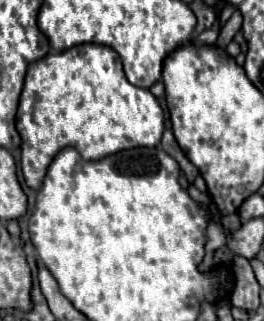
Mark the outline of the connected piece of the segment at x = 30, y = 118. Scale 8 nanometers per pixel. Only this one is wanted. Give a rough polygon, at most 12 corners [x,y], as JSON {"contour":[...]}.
{"contour":[[112,48],[30,64],[16,129],[40,190],[60,148],[156,146],[164,114]]}

